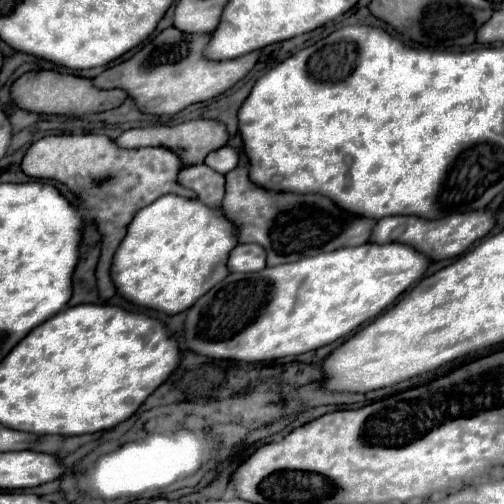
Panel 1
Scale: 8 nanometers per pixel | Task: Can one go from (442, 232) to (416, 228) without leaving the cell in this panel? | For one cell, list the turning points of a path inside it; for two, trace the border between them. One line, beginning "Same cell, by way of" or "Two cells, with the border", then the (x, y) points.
Same cell, by way of (434, 224)

